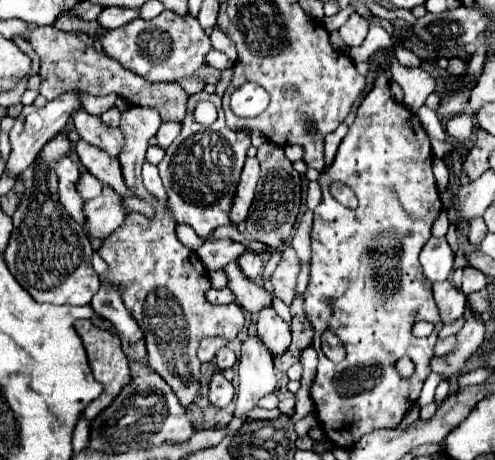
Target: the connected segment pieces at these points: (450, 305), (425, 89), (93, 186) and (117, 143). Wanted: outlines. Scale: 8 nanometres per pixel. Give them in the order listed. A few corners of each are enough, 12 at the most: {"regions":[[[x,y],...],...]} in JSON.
{"regions":[[[450,280],[434,284],[444,324],[460,318],[466,296]],[[388,56],[392,78],[414,114],[434,92],[434,80],[420,68],[404,68]],[[82,170],[78,192],[84,200],[98,196],[102,182]],[[82,108],[72,114],[82,140],[110,156],[120,154],[124,134]]]}

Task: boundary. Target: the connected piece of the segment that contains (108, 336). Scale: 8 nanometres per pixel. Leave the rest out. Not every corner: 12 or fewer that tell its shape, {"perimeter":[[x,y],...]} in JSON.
{"perimeter":[[76,320],[102,392],[84,410],[88,420],[112,404],[130,378],[120,338]]}

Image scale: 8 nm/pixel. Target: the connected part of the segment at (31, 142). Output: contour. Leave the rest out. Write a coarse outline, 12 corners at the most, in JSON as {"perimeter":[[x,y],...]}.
{"perimeter":[[78,92],[24,106],[6,170],[22,174],[80,108]]}

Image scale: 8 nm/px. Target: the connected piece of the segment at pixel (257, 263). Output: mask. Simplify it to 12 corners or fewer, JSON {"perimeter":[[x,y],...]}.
{"perimeter":[[248,250],[238,258],[242,272],[256,280],[262,276],[264,258]]}

